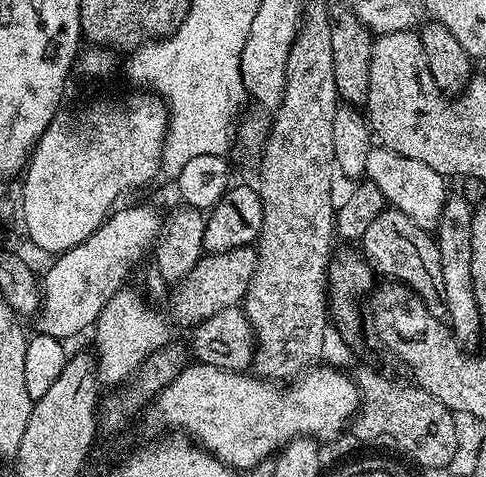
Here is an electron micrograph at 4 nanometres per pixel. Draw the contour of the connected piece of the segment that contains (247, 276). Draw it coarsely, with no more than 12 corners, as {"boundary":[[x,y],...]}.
{"boundary":[[253,247],[203,255],[173,285],[169,319],[195,324],[245,301]]}

